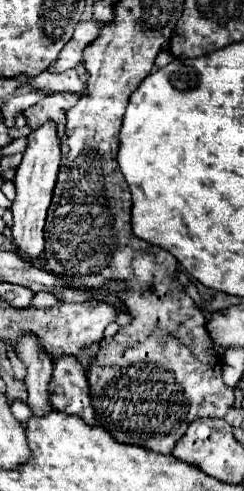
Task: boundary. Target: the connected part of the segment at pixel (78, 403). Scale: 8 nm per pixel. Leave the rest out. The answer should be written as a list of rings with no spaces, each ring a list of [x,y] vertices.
[[[63,354],[53,358],[53,378],[49,386],[53,386],[53,390],[49,390],[53,408],[67,414],[77,414],[91,426],[95,424],[93,406],[89,400],[89,378],[75,356]]]

